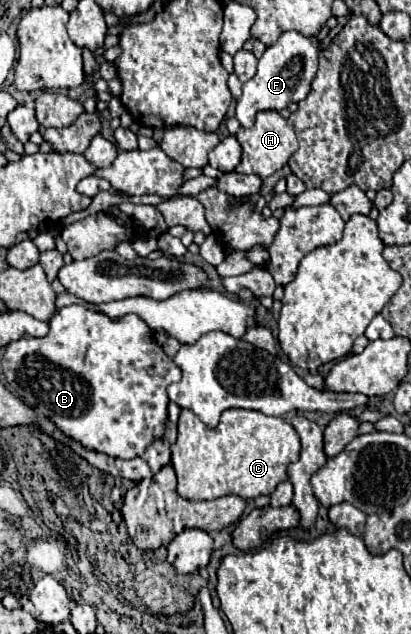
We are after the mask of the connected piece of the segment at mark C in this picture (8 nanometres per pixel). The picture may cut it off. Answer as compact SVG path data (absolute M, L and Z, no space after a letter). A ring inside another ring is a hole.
M182 410L172 454L178 494L182 498L214 500L234 494L244 500L254 500L258 496L270 496L276 486L286 480L286 466L300 458L300 438L284 418L254 410L226 410L212 430L208 430L192 410Z

